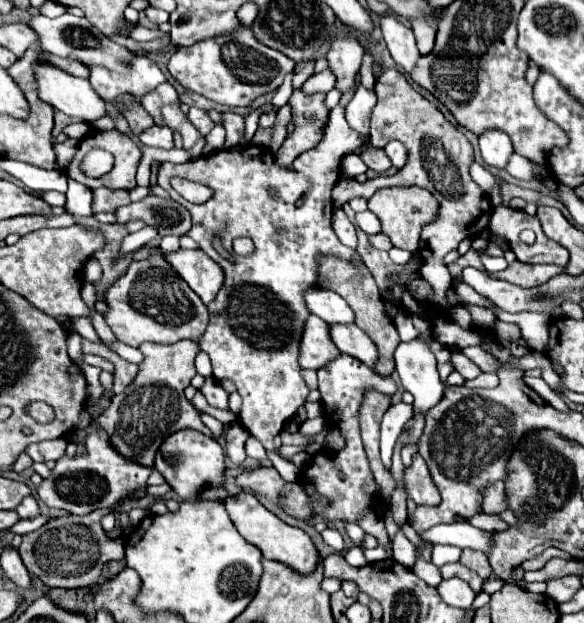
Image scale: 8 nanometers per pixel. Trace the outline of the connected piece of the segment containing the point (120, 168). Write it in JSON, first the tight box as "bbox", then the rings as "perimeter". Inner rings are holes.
{"bbox":[66,129,141,190],"perimeter":[[[110,129],[110,131],[96,131],[96,133],[86,135],[86,137],[78,143],[78,149],[76,149],[76,153],[74,153],[74,159],[72,159],[72,161],[70,161],[70,165],[66,167],[66,175],[68,175],[70,179],[74,179],[74,181],[78,181],[78,183],[86,185],[91,190],[95,190],[100,187],[131,190],[137,185],[136,172],[141,157],[141,150],[130,139],[130,137],[128,137],[128,135],[124,135],[124,133],[116,131],[116,129]],[[94,147],[104,147],[108,153],[112,153],[112,155],[114,155],[113,168],[102,177],[98,177],[98,179],[86,177],[86,175],[80,171],[80,161],[82,161],[82,159],[84,159],[84,155],[86,155],[90,149],[94,149]]]}

